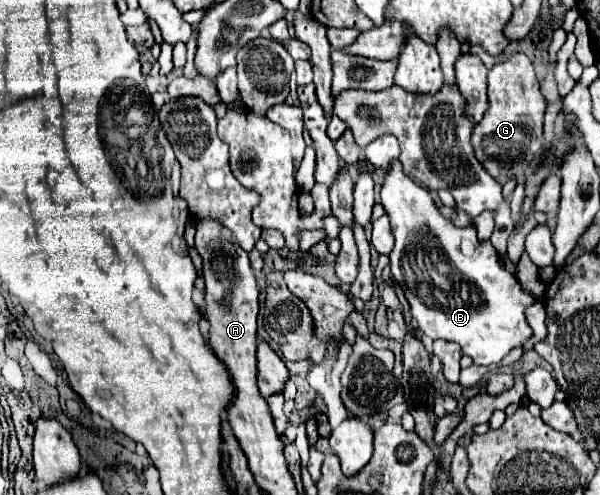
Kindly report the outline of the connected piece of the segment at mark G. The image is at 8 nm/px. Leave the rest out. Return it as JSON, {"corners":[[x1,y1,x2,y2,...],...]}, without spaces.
{"corners":[[514,53,488,71,488,103,484,119,472,131,472,149,482,167,504,185,508,179,522,179,542,151,546,99,524,53]]}

